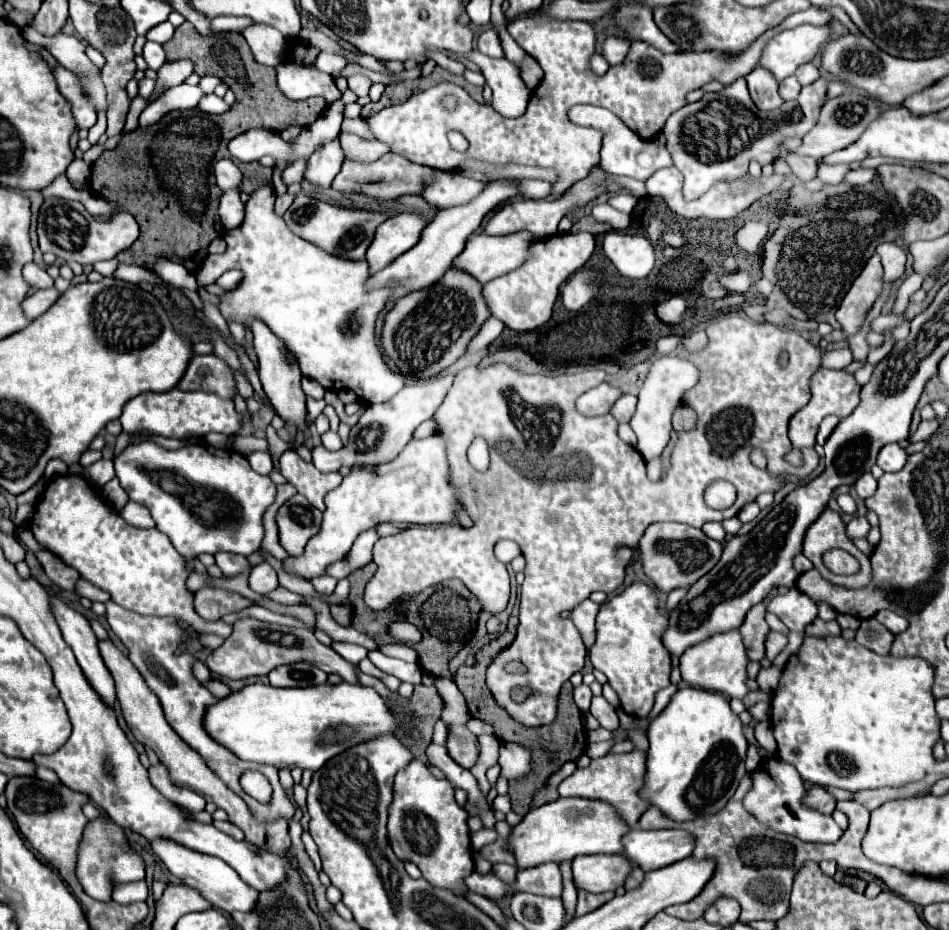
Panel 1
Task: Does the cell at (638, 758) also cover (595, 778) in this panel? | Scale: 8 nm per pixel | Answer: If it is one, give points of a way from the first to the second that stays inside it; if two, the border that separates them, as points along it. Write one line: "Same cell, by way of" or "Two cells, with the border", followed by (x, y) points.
Same cell, by way of (615, 763)

